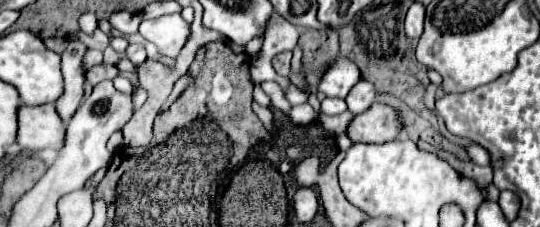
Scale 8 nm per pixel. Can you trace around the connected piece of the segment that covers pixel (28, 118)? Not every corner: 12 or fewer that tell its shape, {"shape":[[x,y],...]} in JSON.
{"shape":[[53,104],[21,106],[17,144],[61,150]]}

